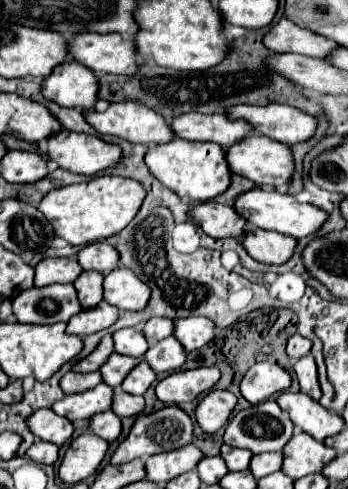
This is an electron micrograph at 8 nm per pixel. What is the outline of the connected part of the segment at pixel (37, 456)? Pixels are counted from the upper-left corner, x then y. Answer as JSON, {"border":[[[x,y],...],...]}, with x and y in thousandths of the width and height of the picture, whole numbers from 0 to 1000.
{"border":[[[98,902],[92,914],[75,922],[75,935],[86,935],[98,947],[149,951],[167,939],[167,914],[155,906],[132,902]]]}

